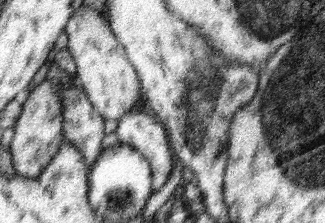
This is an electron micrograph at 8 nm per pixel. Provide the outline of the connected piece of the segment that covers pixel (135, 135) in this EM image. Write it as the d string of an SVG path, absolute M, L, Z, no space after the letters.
M144 107L135 108L126 113L118 120L115 134L120 143L131 145L149 161L152 170L151 188L156 192L166 183L174 159L164 127L146 115L146 110Z

